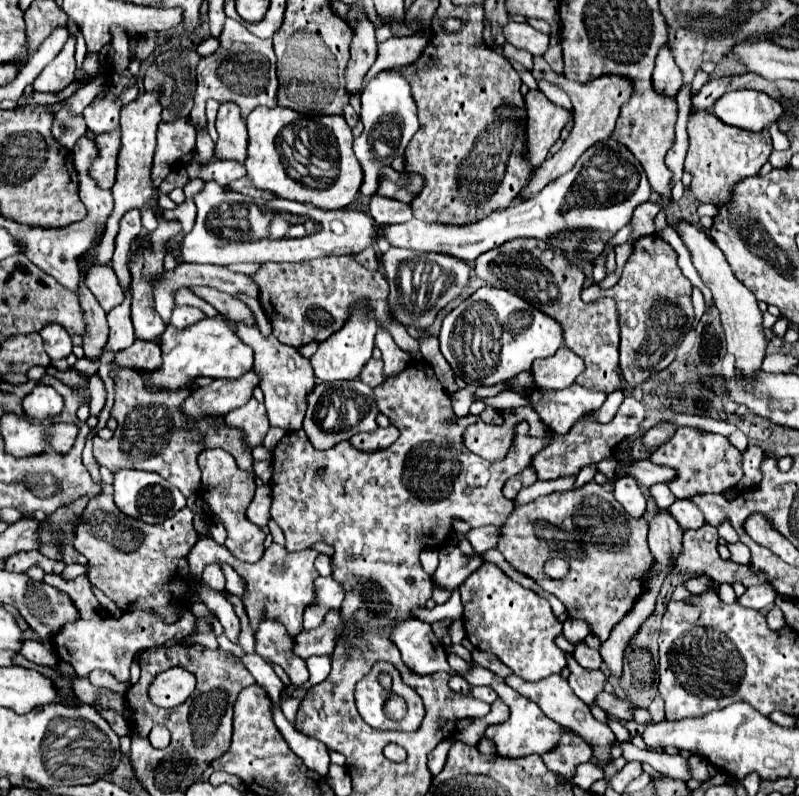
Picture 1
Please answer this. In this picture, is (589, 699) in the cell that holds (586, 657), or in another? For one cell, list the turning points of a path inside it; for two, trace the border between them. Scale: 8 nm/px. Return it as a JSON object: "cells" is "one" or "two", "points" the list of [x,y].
{"cells":"two","points":[[572,656],[574,657],[574,660],[580,666],[582,666],[582,668],[603,668]]}

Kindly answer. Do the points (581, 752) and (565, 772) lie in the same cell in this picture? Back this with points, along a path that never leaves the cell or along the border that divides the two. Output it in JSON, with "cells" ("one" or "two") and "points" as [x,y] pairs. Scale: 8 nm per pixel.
{"cells":"one","points":[[571,759]]}

